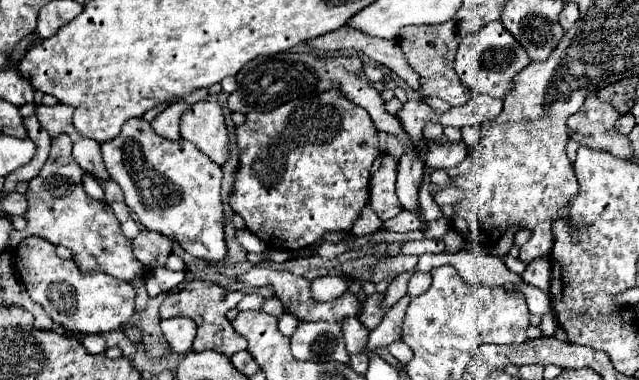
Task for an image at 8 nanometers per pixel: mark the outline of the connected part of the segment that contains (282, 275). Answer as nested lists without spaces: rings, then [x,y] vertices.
[[[251,268],[243,276],[239,276],[239,280],[247,282],[249,286],[271,286],[275,296],[289,310],[289,314],[293,314],[295,318],[305,320],[305,322],[319,322],[319,320],[339,322],[341,318],[355,316],[357,310],[359,310],[357,298],[353,294],[347,294],[347,292],[333,302],[315,302],[309,294],[309,280],[305,280],[303,276],[297,276],[297,274],[291,274],[291,272],[279,272],[279,270],[271,270],[271,268]]]

